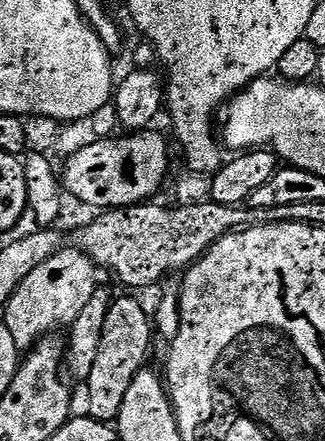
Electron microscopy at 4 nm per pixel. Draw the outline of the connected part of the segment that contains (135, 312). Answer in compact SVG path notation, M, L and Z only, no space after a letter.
M120 297L113 300L108 307L108 318L104 320L104 334L98 351L98 359L94 359L94 367L86 379L88 385L88 409L92 420L112 423L119 418L122 411L122 399L126 399L126 391L130 391L130 383L134 383L134 375L145 368L144 356L148 348L154 345L154 325L150 313L143 309L132 297Z

